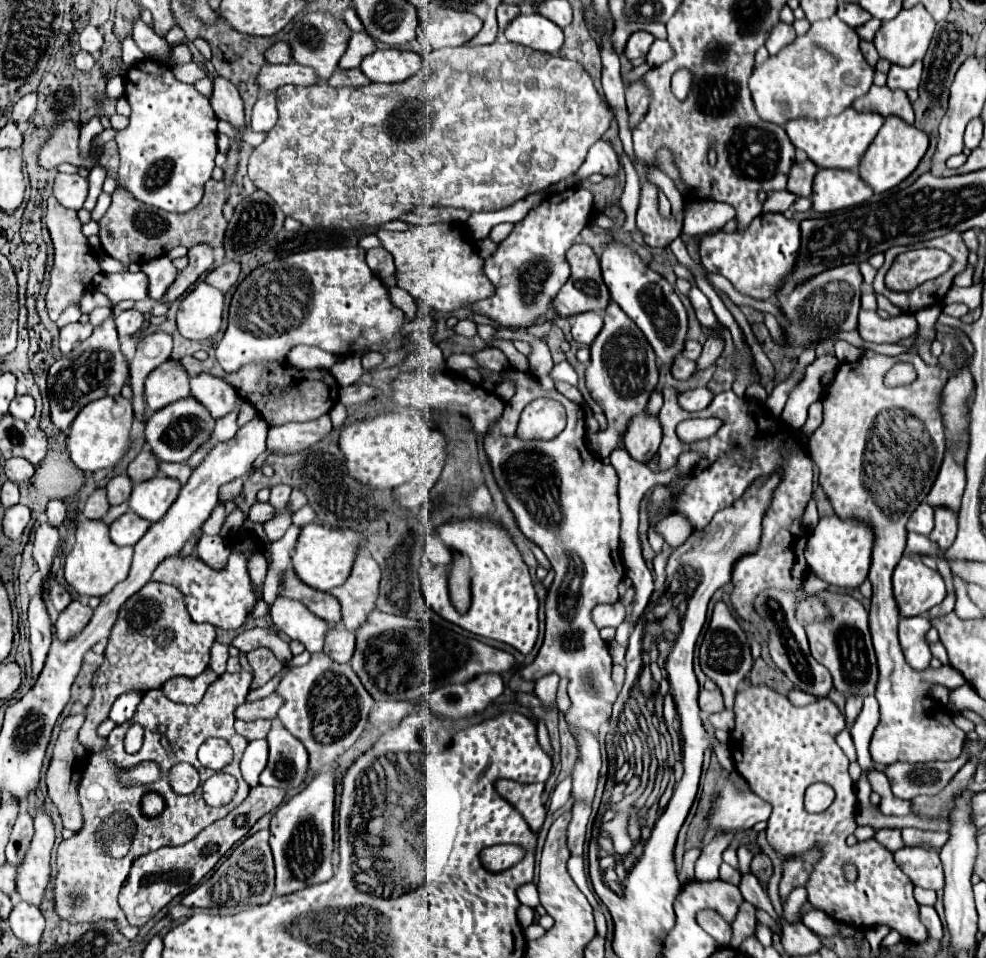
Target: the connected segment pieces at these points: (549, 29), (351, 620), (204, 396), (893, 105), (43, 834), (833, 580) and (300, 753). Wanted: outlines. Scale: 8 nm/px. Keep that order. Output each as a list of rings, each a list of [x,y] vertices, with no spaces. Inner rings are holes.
[[[539,13],[517,15],[507,25],[505,37],[511,43],[527,45],[531,49],[547,53],[557,53],[563,45],[563,31],[553,21],[547,21]]]
[[[359,551],[349,579],[341,587],[329,591],[341,603],[343,625],[347,629],[357,631],[363,625],[365,617],[375,609],[375,601],[379,595],[379,579],[379,565],[373,561],[371,555]]]
[[[201,373],[191,379],[191,393],[201,405],[207,407],[215,421],[231,413],[237,405],[237,391],[223,379],[209,373]]]
[[[871,85],[865,97],[857,98],[852,107],[859,112],[879,113],[881,117],[901,117],[909,125],[913,123],[913,109],[905,91],[891,91],[889,87]]]
[[[37,809],[33,815],[35,835],[25,853],[23,863],[17,867],[17,893],[19,899],[39,905],[43,891],[49,883],[49,855],[55,843],[55,825],[45,809]]]
[[[831,515],[831,517],[823,517],[819,525],[811,531],[811,537],[807,539],[805,559],[809,569],[829,585],[857,589],[867,579],[873,543],[875,543],[875,535],[869,523],[853,517],[839,519],[837,515]]]
[[[277,721],[265,739],[269,743],[269,763],[259,777],[261,785],[279,787],[285,791],[299,787],[309,769],[305,745]]]

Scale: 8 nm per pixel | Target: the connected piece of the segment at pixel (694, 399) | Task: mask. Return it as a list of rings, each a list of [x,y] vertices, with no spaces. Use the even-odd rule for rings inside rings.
[[[697,387],[685,393],[679,393],[679,405],[687,411],[701,411],[705,409],[713,399],[713,393],[707,387]]]

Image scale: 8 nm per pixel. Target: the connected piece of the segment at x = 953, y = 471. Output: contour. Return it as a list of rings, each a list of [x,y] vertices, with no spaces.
[[[951,453],[945,455],[945,461],[941,465],[941,471],[937,475],[937,481],[931,489],[931,493],[927,495],[927,501],[931,507],[945,507],[951,509],[955,513],[959,513],[959,505],[961,505],[961,497],[963,497],[963,489],[965,489],[965,469],[959,467]]]

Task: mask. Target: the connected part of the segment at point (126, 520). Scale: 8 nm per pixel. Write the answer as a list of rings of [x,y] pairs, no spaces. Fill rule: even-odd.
[[[127,511],[109,525],[109,535],[115,545],[125,547],[125,545],[135,545],[149,527],[151,527],[149,521],[145,521],[133,511]]]

